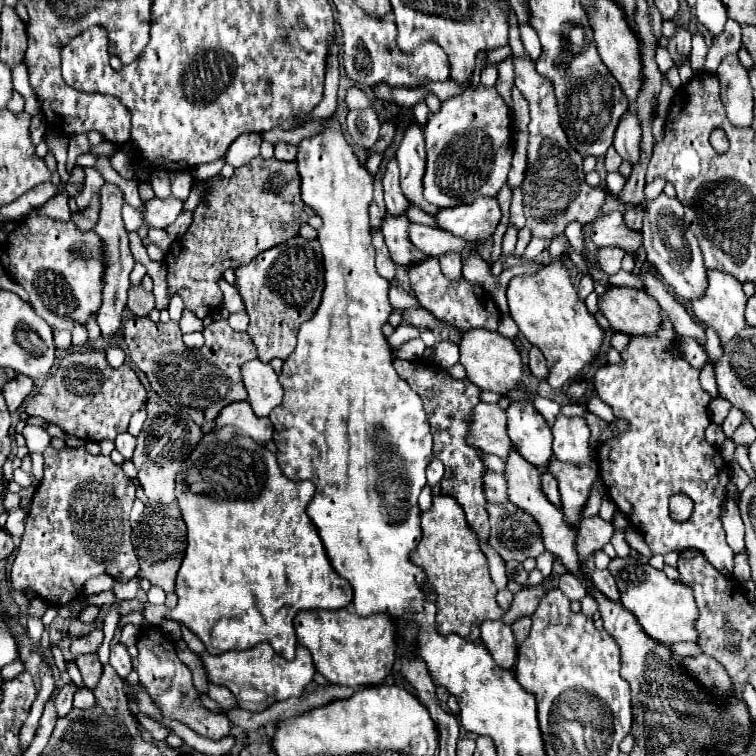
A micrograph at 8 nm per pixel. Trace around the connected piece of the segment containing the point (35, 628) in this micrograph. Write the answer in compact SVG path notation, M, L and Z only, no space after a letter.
M29 616L29 622L27 622L27 630L29 630L29 636L33 640L33 644L37 646L39 640L41 640L41 634L43 634L43 622L41 618L35 618L35 616Z

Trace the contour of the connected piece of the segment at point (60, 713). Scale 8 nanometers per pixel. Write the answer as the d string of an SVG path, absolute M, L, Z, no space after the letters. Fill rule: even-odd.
M71 682L71 684L67 684L61 692L59 692L59 696L55 698L55 710L57 710L57 718L63 718L63 716L67 716L69 712L71 712L71 704L73 704L73 694L77 692L79 688Z

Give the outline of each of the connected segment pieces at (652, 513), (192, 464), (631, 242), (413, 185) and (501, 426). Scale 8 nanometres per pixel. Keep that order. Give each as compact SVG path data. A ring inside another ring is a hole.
M665 320L657 336L643 334L629 338L627 348L621 352L621 366L601 364L597 368L593 378L597 396L611 406L617 420L629 424L623 436L599 444L599 450L609 450L607 466L605 454L597 454L599 476L617 508L641 530L653 554L685 552L691 548L701 552L721 574L733 576L733 550L725 542L721 526L721 506L731 472L725 470L727 464L721 454L705 442L711 396L699 384L699 368L671 354L677 342L679 336L673 324ZM679 492L695 502L689 522L673 522L667 516L667 502Z
M213 424L203 426L203 440L197 442L197 446L193 448L193 454L189 454L183 462L181 472L177 474L179 482L175 484L175 494L177 494L177 504L181 508L185 526L187 526L187 550L185 550L185 558L181 562L181 568L177 572L177 586L175 586L175 594L179 598L177 608L169 612L171 620L177 620L181 624L185 624L203 644L211 654L221 654L221 652L229 652L229 650L249 650L249 646L255 646L259 642L269 642L273 646L273 650L277 654L281 654L287 660L295 658L295 646L297 646L297 638L295 638L295 628L293 628L293 618L297 616L297 612L301 610L309 610L309 608L323 608L323 610L337 610L337 608L345 608L351 604L353 600L353 590L351 584L341 578L329 564L329 558L325 556L325 548L323 542L317 534L315 524L311 522L311 518L307 516L305 508L309 504L309 500L315 494L313 482L305 480L305 482L293 482L289 478L285 478L281 474L281 468L277 464L277 458L273 452L269 452L263 444L253 442L247 434L241 434L237 428L233 426L223 426L217 428ZM185 474L191 474L189 480L185 480Z
M609 212L603 216L597 216L597 222L591 226L591 240L603 248L603 246L621 246L629 254L637 254L637 248L643 244L641 234L633 232L625 226L621 212Z
M417 124L405 130L403 142L397 150L397 164L401 172L401 190L405 198L419 206L425 214L437 216L439 206L425 202L423 198L423 174L425 174L425 138Z
M481 402L473 408L473 418L467 434L469 442L473 442L473 446L477 446L483 452L505 458L513 448L505 426L507 426L505 410L501 410L497 404Z

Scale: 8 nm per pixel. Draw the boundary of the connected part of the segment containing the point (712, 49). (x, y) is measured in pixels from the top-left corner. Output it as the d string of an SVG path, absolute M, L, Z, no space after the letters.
M728 19L725 30L719 36L715 36L709 46L709 54L707 54L703 72L715 74L721 58L725 58L727 54L737 54L739 48L741 48L741 26L734 20Z

